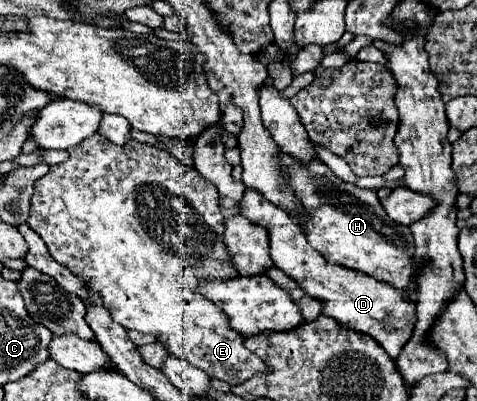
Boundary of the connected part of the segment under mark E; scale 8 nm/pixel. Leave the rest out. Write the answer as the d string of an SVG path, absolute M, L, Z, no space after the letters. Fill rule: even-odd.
M97 133L97 135L89 137L89 139L85 139L85 143L79 143L77 147L69 149L69 159L65 163L51 165L49 173L35 183L35 193L31 197L31 215L29 215L27 223L45 241L51 257L57 263L61 263L67 269L71 269L77 277L81 275L81 279L85 279L93 291L99 291L103 295L103 303L111 311L111 317L117 319L117 323L121 323L123 327L155 335L157 341L163 343L163 347L167 347L173 355L177 355L177 357L185 359L187 363L199 367L211 379L219 379L219 381L225 381L229 385L241 385L241 383L245 383L247 379L251 379L257 373L269 373L269 367L255 353L251 353L243 345L243 335L239 335L237 331L233 331L229 327L229 321L225 319L223 313L219 313L219 307L215 303L211 303L209 299L205 299L197 291L201 281L233 279L233 275L239 275L237 269L233 267L231 259L229 259L229 253L225 251L225 243L223 243L225 219L223 219L223 215L219 211L217 187L213 187L213 183L209 183L205 177L201 177L197 173L197 169L183 167L173 155L169 155L167 151L161 151L157 147L135 143L135 141L129 141L125 147L117 147L117 145L109 143L103 135Z

